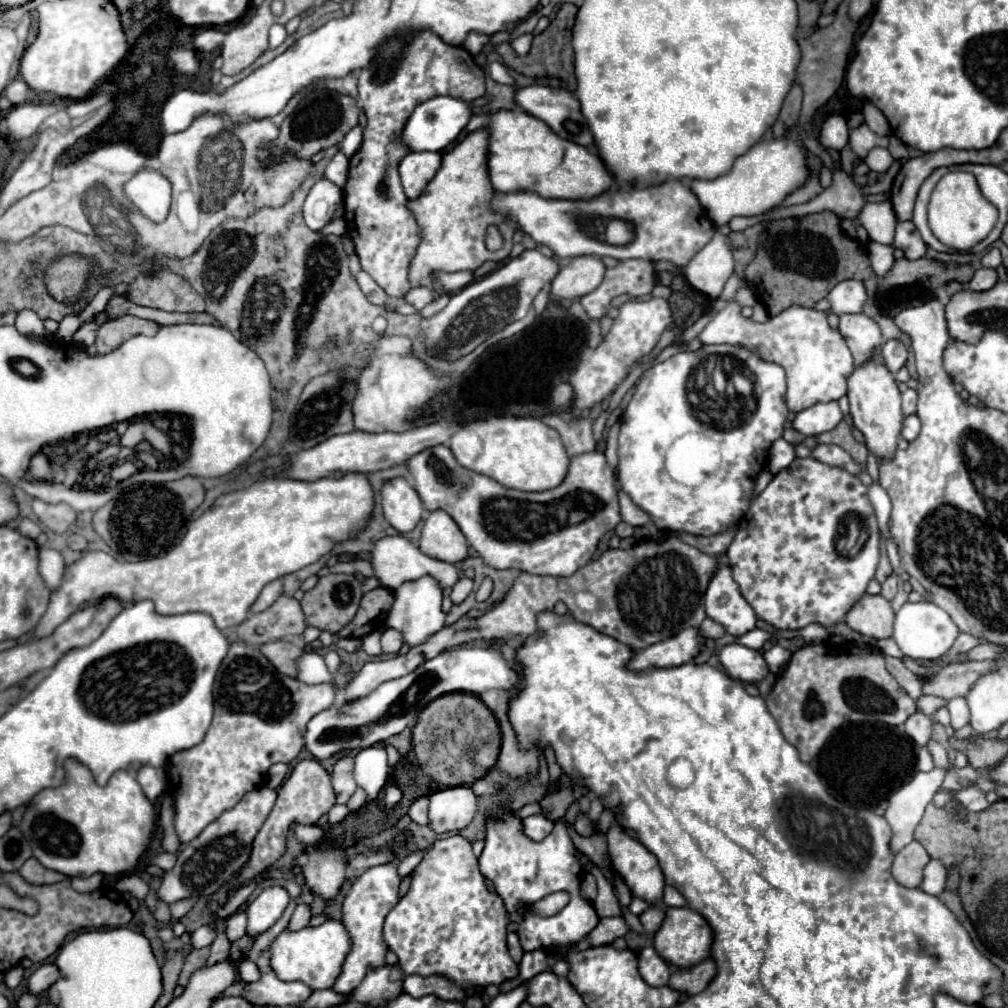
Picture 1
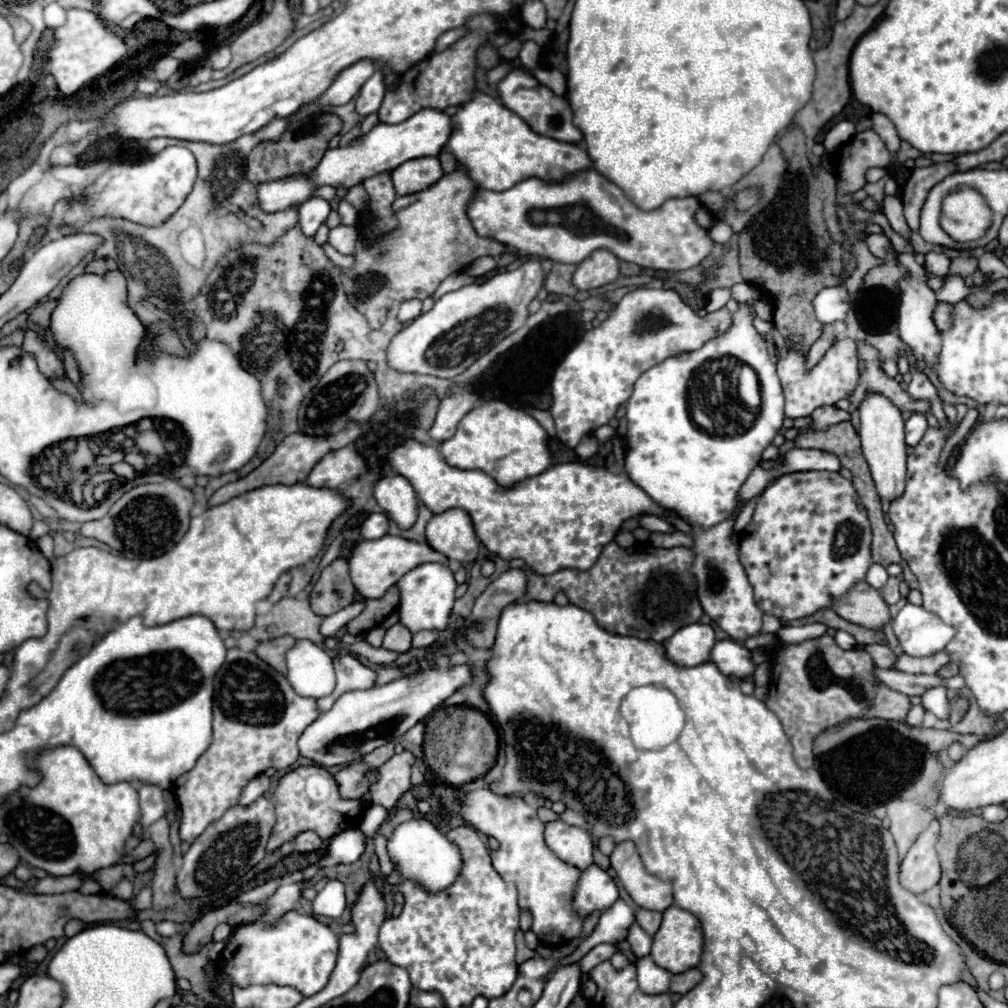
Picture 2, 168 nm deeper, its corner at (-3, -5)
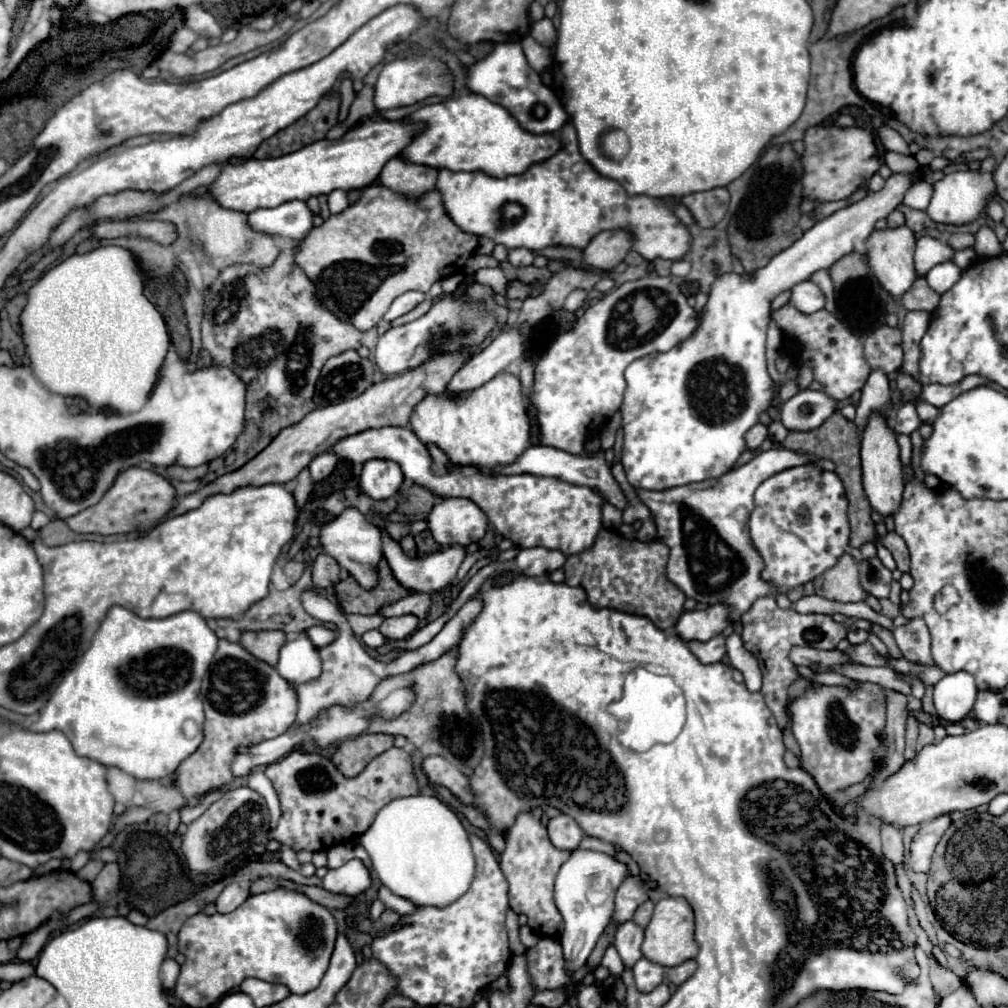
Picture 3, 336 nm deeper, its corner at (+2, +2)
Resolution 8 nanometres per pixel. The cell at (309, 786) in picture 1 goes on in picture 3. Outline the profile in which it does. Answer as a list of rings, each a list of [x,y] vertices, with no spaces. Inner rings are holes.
[[[389,748],[373,758],[355,778],[339,774],[337,766],[321,754],[293,750],[279,762],[269,764],[265,776],[271,780],[281,800],[281,820],[279,826],[271,830],[269,838],[291,846],[295,852],[319,852],[337,844],[347,844],[373,824],[377,812],[385,804],[401,796],[419,794],[411,754],[405,748]]]

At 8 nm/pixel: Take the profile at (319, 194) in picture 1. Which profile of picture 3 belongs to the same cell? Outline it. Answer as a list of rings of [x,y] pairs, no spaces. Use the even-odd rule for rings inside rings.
[[[291,200],[275,208],[253,210],[247,214],[247,222],[253,230],[273,238],[303,240],[313,226],[313,216],[305,202]]]

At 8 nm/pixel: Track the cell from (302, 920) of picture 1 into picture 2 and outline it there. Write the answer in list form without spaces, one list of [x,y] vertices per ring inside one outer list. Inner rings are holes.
[[[328,881],[326,887],[312,901],[312,913],[324,917],[340,917],[346,909],[344,885],[340,881]]]

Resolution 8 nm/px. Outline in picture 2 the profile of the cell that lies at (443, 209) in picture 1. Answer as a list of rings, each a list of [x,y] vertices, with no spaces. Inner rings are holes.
[[[456,167],[452,173],[444,175],[440,181],[436,181],[436,185],[432,185],[420,193],[414,193],[414,195],[398,197],[394,201],[392,209],[398,217],[400,229],[386,235],[380,241],[380,247],[374,247],[368,241],[358,239],[356,253],[354,253],[354,259],[356,259],[354,269],[344,271],[342,283],[344,283],[344,289],[346,289],[350,303],[368,319],[368,323],[374,329],[380,329],[380,325],[386,319],[386,311],[392,305],[398,305],[406,299],[424,301],[426,297],[430,297],[436,291],[436,287],[448,275],[464,271],[474,259],[478,259],[478,257],[500,257],[506,251],[506,245],[502,245],[500,241],[480,237],[472,229],[472,223],[468,221],[468,201],[472,201],[472,189],[478,189],[478,185],[472,181],[468,171],[464,167]]]

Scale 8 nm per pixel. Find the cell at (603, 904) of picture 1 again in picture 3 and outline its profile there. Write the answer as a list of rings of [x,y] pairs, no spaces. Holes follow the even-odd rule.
[[[559,814],[559,816],[551,818],[549,824],[547,824],[547,830],[549,830],[551,842],[559,850],[577,850],[581,838],[583,838],[583,830],[567,814]]]

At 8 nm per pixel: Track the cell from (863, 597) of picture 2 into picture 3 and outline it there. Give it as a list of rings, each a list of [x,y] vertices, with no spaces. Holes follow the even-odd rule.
[[[845,552],[831,570],[825,570],[813,580],[813,592],[837,602],[861,602],[867,596],[859,586],[857,564],[849,552]]]

